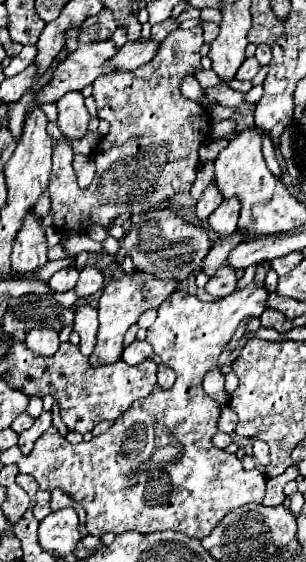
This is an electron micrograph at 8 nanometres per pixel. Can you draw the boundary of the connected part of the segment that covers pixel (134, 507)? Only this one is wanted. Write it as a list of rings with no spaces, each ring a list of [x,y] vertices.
[[[252,282],[244,290],[236,290],[220,300],[204,302],[196,296],[176,290],[172,292],[158,308],[158,318],[148,328],[146,340],[152,344],[154,352],[160,360],[176,372],[176,382],[168,390],[152,392],[146,398],[136,400],[116,422],[108,428],[108,432],[92,438],[90,442],[70,444],[56,426],[50,426],[34,444],[32,452],[20,458],[18,468],[24,474],[36,478],[40,490],[62,490],[70,498],[74,498],[88,514],[88,534],[102,536],[106,532],[158,532],[158,530],[176,530],[186,534],[188,538],[204,538],[208,532],[230,512],[248,502],[262,502],[266,490],[264,474],[254,470],[244,470],[242,462],[236,454],[220,450],[212,444],[212,436],[218,432],[220,408],[218,404],[202,390],[204,376],[218,364],[218,356],[224,346],[234,336],[238,324],[244,318],[260,316],[266,310],[268,294],[264,284]]]

